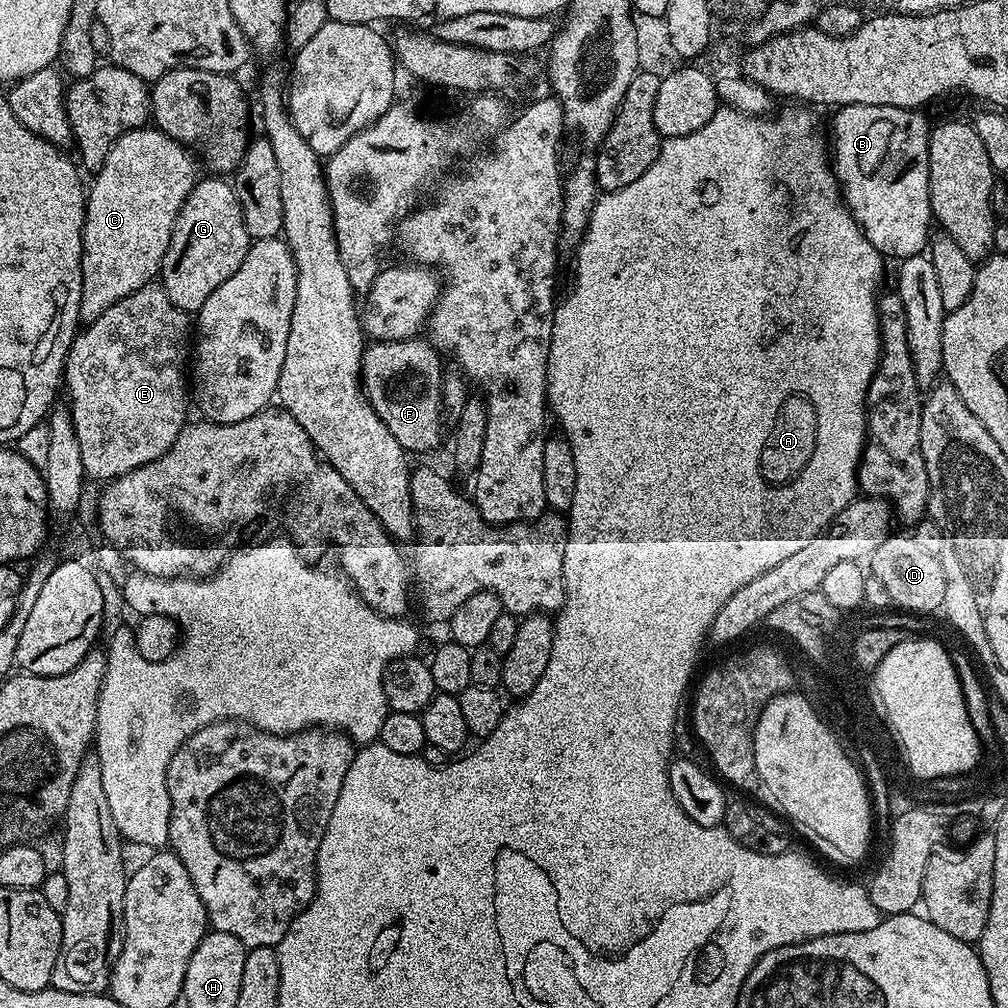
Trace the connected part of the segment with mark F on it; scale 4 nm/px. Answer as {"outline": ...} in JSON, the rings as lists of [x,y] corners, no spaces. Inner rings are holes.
{"outline":[[[427,339],[411,340],[378,340],[369,343],[364,349],[364,361],[360,367],[360,382],[364,396],[370,402],[374,414],[382,422],[386,422],[386,430],[398,438],[398,446],[402,446],[409,454],[428,452],[440,444],[440,435],[444,432],[445,412],[443,408],[443,378],[445,365],[440,365],[441,353],[433,348]]]}

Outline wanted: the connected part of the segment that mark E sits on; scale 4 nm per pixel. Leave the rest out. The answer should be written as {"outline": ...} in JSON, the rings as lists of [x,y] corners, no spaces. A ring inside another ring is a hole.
{"outline":[[[156,282],[134,290],[134,294],[122,298],[122,302],[114,302],[114,306],[110,306],[110,310],[106,310],[106,314],[99,316],[93,324],[84,324],[77,331],[76,338],[72,341],[67,356],[64,357],[62,388],[65,393],[68,391],[66,407],[74,422],[74,434],[78,436],[78,447],[82,450],[82,466],[84,467],[85,477],[92,479],[93,476],[96,480],[102,480],[101,482],[109,482],[134,471],[135,468],[141,468],[143,464],[149,464],[168,452],[189,419],[188,404],[190,408],[190,396],[186,391],[186,364],[184,368],[184,355],[187,352],[189,355],[189,313],[183,312],[178,306],[174,306],[174,302],[170,302],[170,298],[164,293],[163,287]]]}

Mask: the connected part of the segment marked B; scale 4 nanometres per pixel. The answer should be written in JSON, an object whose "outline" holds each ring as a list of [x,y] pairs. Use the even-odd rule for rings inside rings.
{"outline":[[[846,104],[835,109],[836,117],[832,120],[832,140],[830,136],[830,152],[834,157],[834,171],[836,179],[839,181],[840,194],[844,197],[844,202],[848,206],[849,212],[858,222],[858,226],[864,231],[864,237],[878,249],[880,255],[885,258],[893,256],[896,262],[919,256],[929,247],[930,235],[928,227],[933,227],[932,207],[928,197],[928,134],[930,123],[920,110],[911,108],[899,108],[898,106],[866,106],[865,104]]]}

